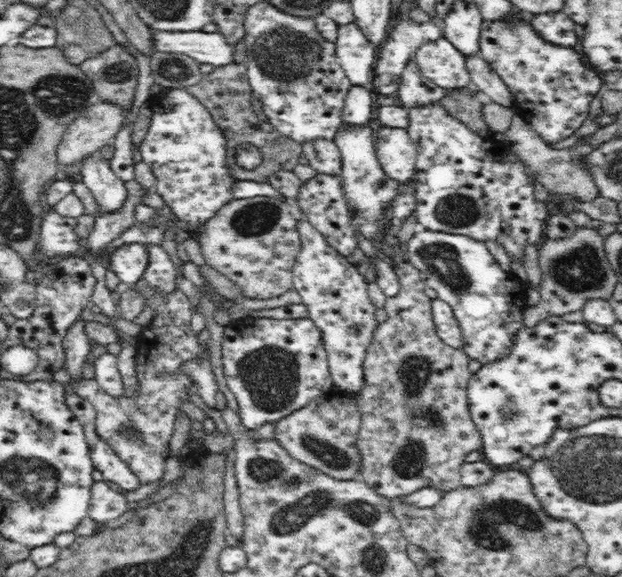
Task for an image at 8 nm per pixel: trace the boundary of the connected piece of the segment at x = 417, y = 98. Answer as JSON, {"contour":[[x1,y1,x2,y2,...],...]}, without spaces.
{"contour":[[410,58,401,75,398,97,404,108,427,106,439,103,450,90,424,77,415,58]]}

